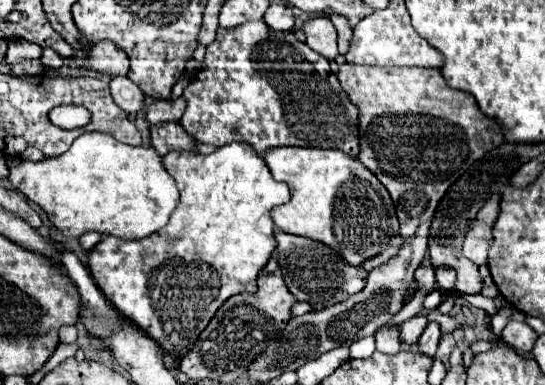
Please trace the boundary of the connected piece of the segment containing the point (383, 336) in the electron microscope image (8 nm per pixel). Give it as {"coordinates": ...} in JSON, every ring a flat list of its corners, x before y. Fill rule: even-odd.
{"coordinates":[[383,327,375,333,375,339,377,339,377,351,385,353,385,355,395,355,401,351,401,343,399,343,399,331,397,327]]}

